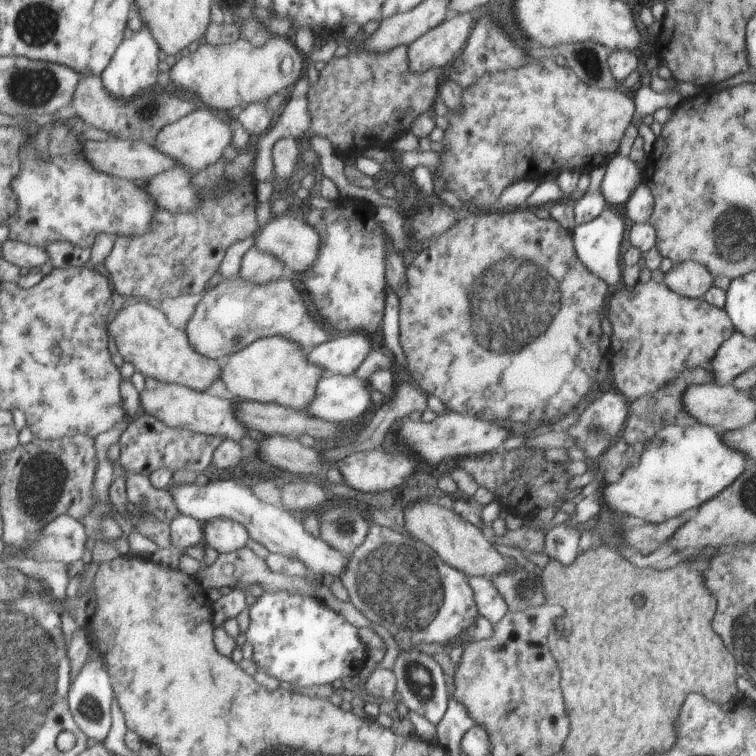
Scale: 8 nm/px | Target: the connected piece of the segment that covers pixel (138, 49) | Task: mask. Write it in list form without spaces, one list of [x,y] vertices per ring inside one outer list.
[[[142,24],[142,28],[138,32],[133,32],[128,40],[124,40],[120,44],[119,50],[115,52],[114,58],[100,78],[102,78],[102,84],[108,94],[112,94],[120,100],[130,100],[132,96],[138,96],[156,84],[158,62],[160,62],[160,45],[154,40],[148,26]]]

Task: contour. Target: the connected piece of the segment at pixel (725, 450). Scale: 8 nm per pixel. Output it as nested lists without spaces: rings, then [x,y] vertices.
[[[677,424],[661,427],[659,431],[651,434],[647,438],[646,447],[637,459],[638,464],[629,463],[617,483],[608,483],[603,490],[600,490],[599,494],[604,494],[604,498],[602,496],[598,498],[609,510],[634,516],[636,519],[640,518],[650,524],[658,524],[678,517],[682,512],[690,508],[698,508],[706,500],[718,496],[746,470],[746,462],[748,462],[748,456],[730,448],[714,428],[702,425],[684,428]]]

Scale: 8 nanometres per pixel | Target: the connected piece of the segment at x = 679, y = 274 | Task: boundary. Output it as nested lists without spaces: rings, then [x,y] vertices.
[[[686,261],[672,266],[664,273],[662,281],[672,292],[686,298],[702,299],[714,284],[714,278],[706,266]]]

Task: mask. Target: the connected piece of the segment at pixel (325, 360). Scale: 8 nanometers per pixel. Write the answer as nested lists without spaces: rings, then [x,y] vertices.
[[[344,332],[313,347],[306,360],[324,368],[327,374],[348,376],[358,370],[374,347],[371,336],[362,332]]]

